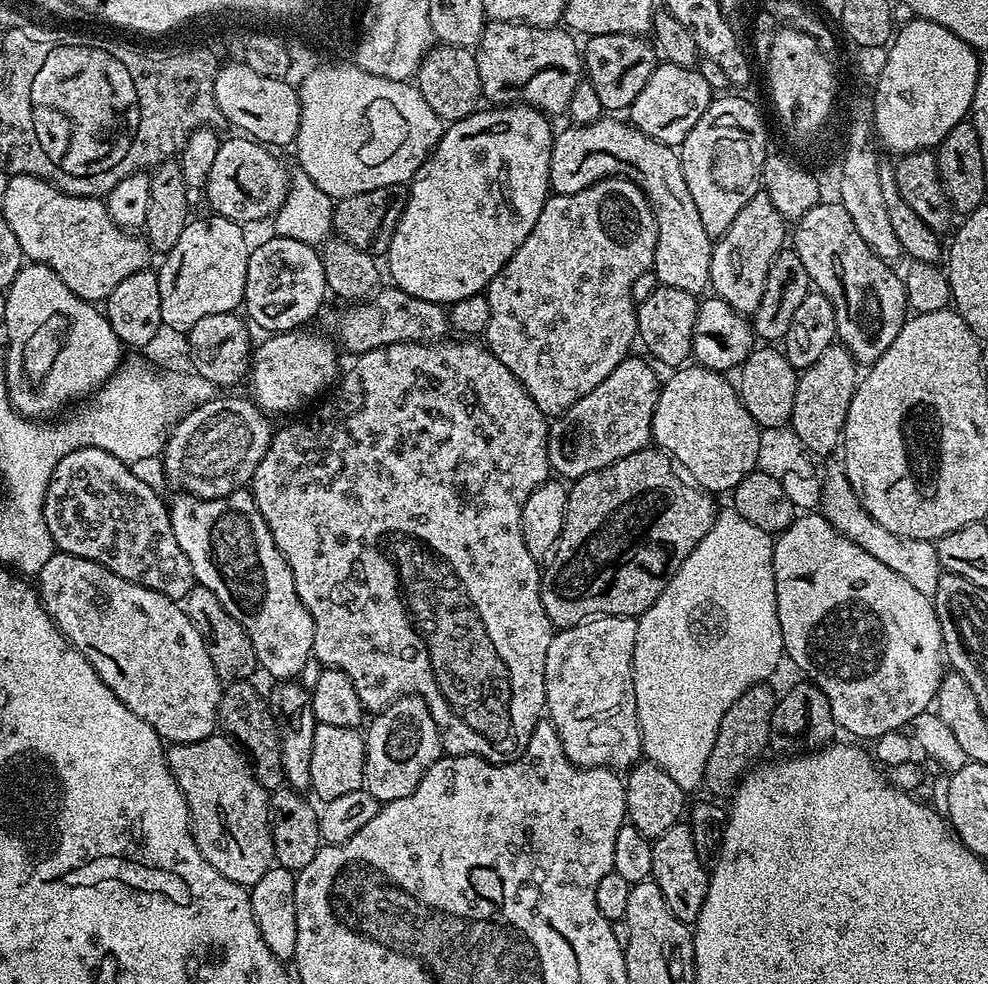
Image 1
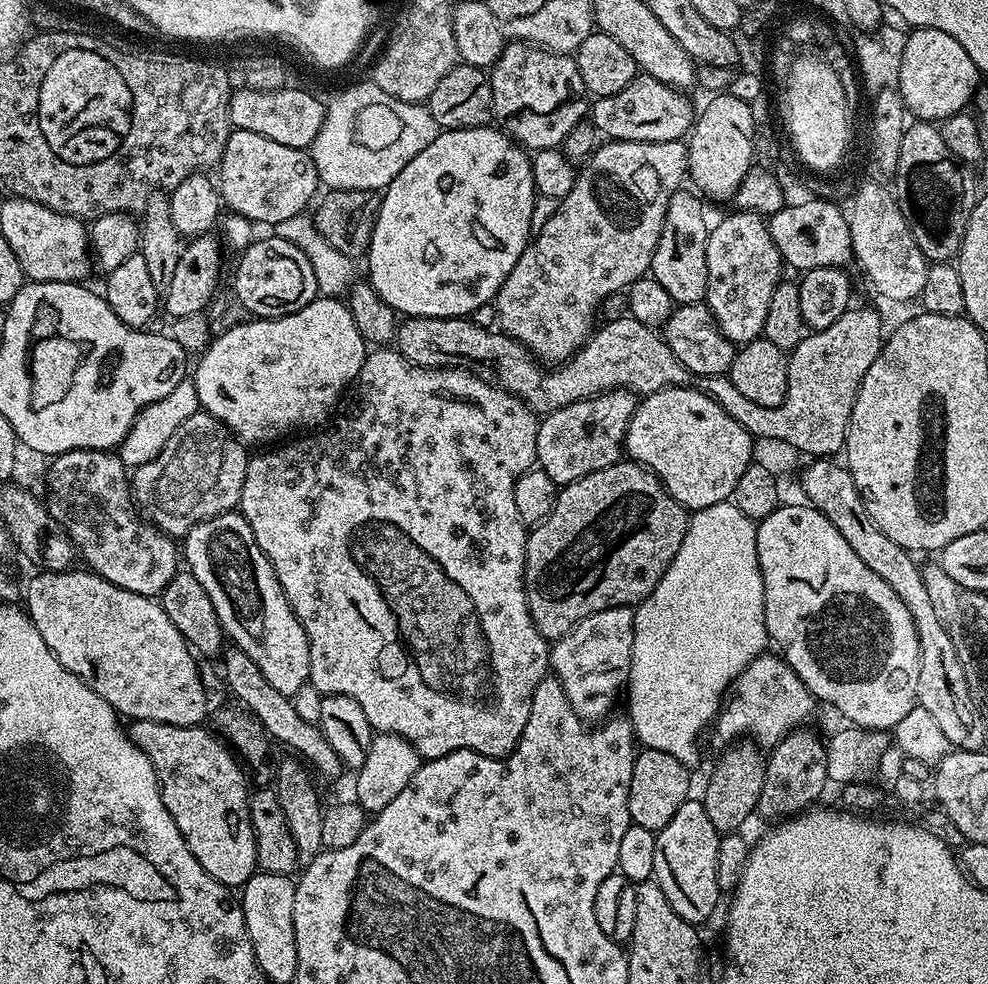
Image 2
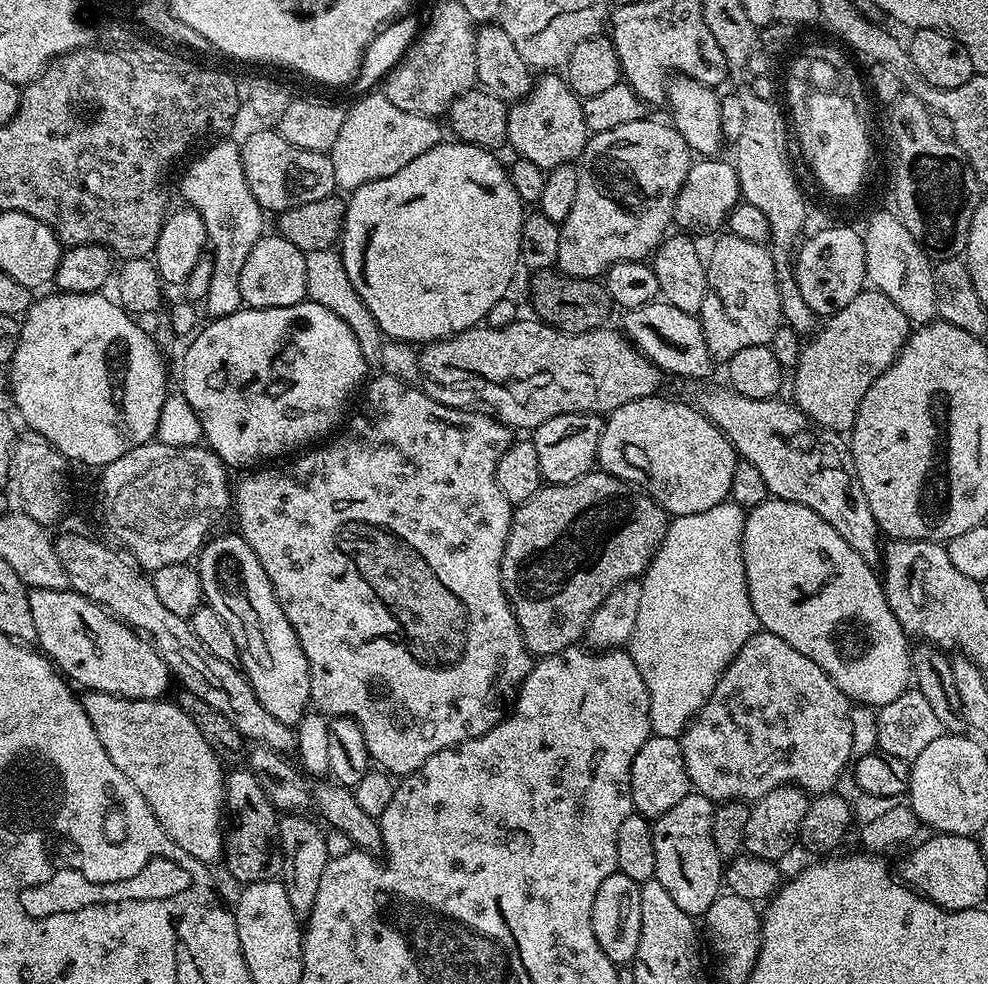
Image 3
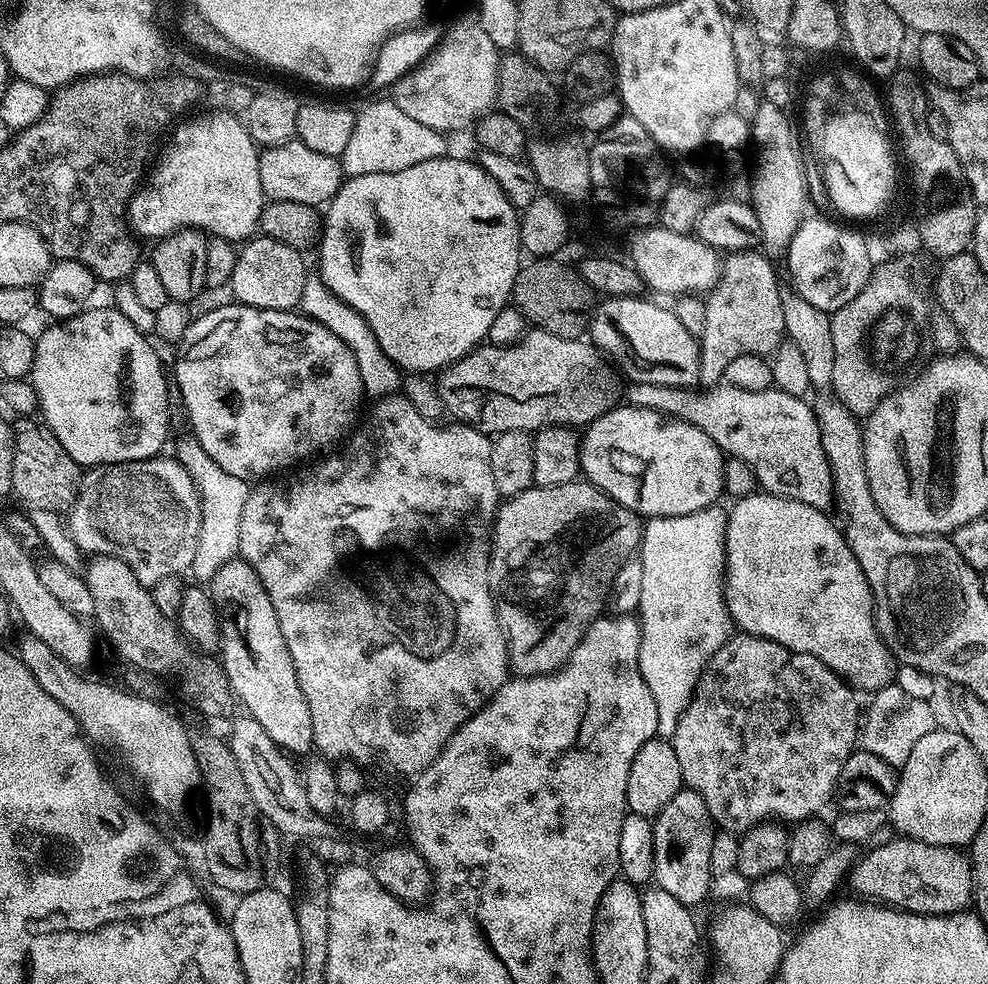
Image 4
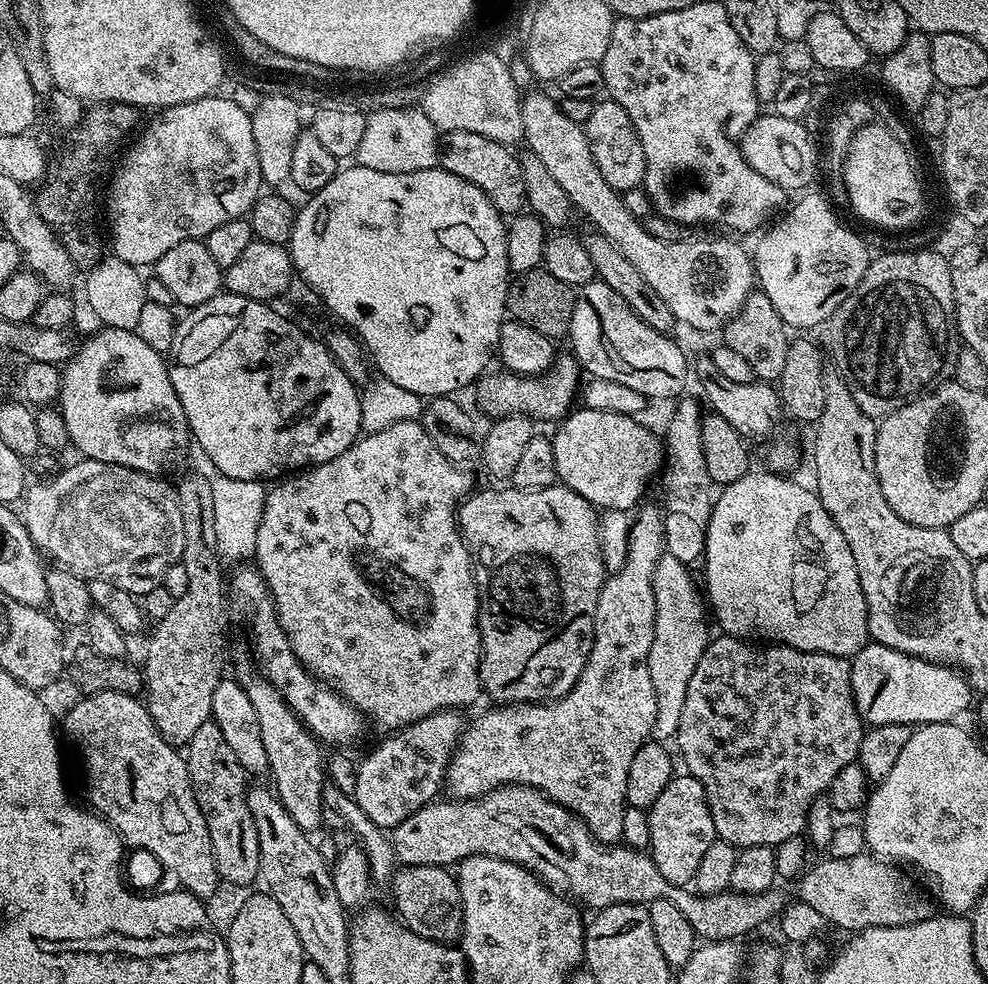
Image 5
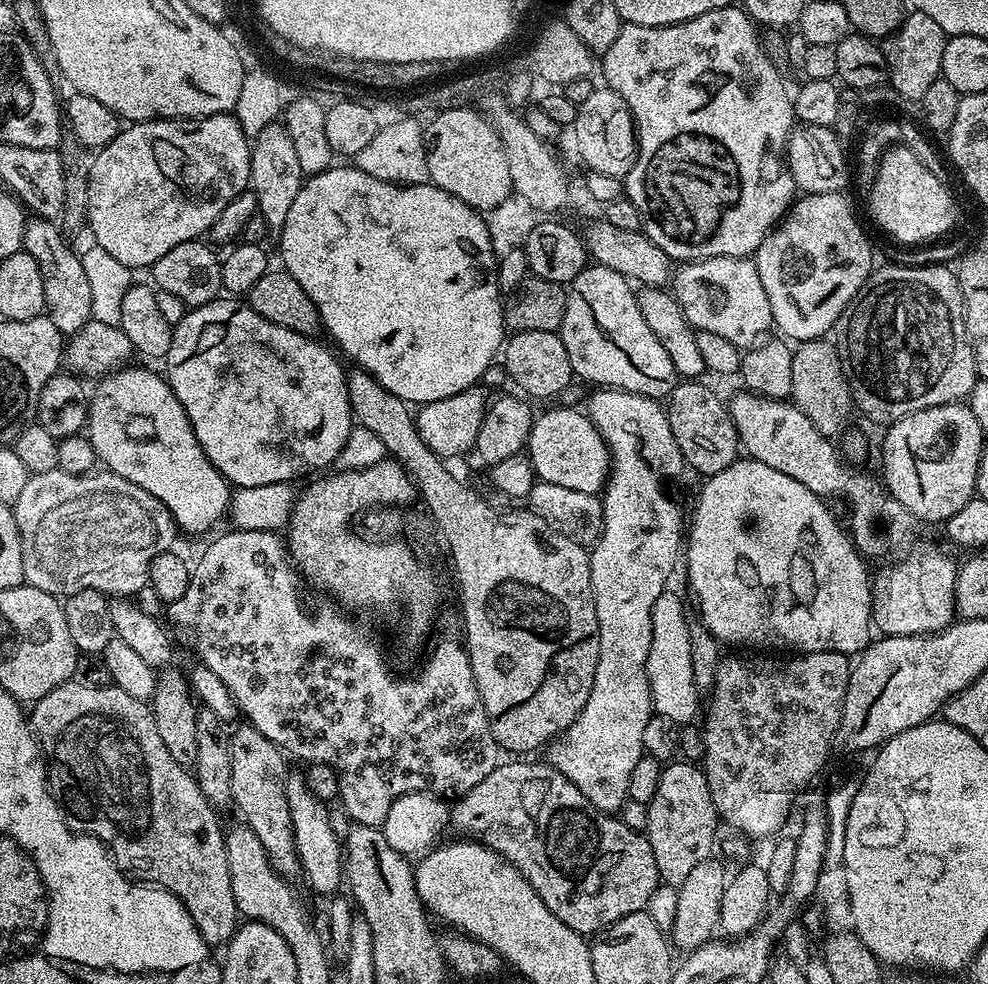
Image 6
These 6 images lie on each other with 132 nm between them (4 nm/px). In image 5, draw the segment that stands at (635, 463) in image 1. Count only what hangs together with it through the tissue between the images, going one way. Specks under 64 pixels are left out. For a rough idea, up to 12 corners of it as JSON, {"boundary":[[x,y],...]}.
{"boundary":[[559,482],[458,509],[480,683],[562,698],[606,579],[597,509]]}

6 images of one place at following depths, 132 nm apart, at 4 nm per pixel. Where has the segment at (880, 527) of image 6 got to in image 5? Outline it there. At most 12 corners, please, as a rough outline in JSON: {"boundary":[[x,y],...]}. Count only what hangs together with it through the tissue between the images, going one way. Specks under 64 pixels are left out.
{"boundary":[[711,355],[694,360],[703,399],[745,441],[782,417],[771,383],[729,382]]}

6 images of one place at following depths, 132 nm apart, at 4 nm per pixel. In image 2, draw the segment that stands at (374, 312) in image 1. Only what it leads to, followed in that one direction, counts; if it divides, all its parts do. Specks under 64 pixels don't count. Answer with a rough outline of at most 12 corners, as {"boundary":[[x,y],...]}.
{"boundary":[[458,316],[401,319],[394,347],[463,368],[537,414],[612,388],[687,388],[657,329],[601,323],[541,366],[513,336]]}

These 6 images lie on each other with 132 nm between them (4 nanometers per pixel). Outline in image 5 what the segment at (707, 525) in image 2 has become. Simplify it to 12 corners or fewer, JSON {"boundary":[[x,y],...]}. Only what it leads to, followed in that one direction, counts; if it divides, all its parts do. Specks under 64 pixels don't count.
{"boundary":[[665,554],[652,575],[652,736],[675,737],[686,686],[710,639],[689,565]]}

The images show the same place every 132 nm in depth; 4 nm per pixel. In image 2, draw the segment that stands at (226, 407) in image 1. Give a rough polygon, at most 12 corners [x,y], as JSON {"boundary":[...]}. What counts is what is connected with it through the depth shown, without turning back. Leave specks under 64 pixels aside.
{"boundary":[[203,410],[131,473],[167,536],[239,505],[250,459]]}

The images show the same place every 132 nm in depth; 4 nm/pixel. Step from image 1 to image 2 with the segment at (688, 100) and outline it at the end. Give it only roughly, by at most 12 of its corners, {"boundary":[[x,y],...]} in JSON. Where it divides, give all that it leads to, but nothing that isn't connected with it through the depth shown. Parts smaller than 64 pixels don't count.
{"boundary":[[637,74],[597,96],[590,123],[609,141],[684,140],[697,109]]}

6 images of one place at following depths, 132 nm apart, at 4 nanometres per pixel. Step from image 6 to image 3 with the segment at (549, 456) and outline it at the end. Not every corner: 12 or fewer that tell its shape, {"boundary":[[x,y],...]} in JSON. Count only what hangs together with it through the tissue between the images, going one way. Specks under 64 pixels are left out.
{"boundary":[[657,394],[607,413],[596,455],[673,517],[725,503],[736,447]]}

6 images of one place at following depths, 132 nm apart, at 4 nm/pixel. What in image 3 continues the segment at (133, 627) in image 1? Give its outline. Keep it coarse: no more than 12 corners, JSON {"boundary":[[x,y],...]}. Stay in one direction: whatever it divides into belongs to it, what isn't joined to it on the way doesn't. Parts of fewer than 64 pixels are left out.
{"boundary":[[34,588],[35,643],[73,685],[167,693],[151,639],[71,590]]}

